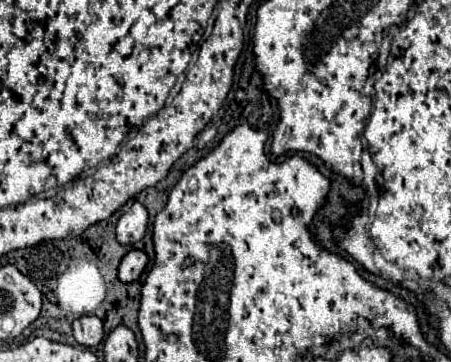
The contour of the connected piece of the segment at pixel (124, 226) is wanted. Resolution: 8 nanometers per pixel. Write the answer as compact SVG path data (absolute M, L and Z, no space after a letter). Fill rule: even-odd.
M133 202L133 206L117 222L117 240L121 244L139 242L147 230L147 222L149 222L147 210L139 202Z

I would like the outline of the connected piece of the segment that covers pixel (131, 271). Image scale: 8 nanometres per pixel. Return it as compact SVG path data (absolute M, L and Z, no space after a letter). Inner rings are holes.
M131 250L123 260L121 260L121 266L119 266L119 280L121 282L135 282L143 268L147 266L149 262L149 256L143 252L143 250Z

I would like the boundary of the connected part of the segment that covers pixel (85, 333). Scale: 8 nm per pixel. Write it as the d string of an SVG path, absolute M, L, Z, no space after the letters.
M81 316L73 322L73 336L83 346L97 346L103 340L103 322L97 316Z

